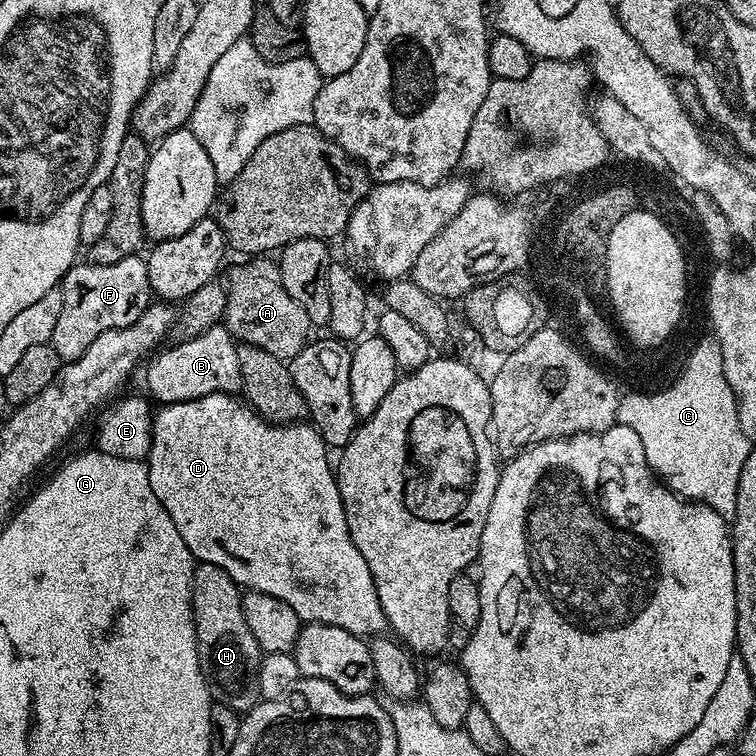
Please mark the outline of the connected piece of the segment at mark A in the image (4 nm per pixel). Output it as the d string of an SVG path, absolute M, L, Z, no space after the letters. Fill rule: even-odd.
M252 258L248 264L240 264L232 268L226 277L227 296L223 323L232 337L240 344L258 346L266 350L266 354L274 354L282 361L291 362L309 343L310 325L306 318L306 310L286 294L286 286L282 286L280 269L268 258Z

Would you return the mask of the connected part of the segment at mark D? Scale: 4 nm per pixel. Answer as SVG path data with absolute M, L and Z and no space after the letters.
M216 392L206 394L205 397L194 398L192 401L174 402L173 404L160 404L152 413L152 445L146 457L148 466L148 477L150 478L150 490L154 490L154 498L158 498L158 502L162 502L162 506L170 514L170 518L174 518L174 526L178 526L178 534L182 534L182 542L186 542L186 546L190 550L193 560L200 564L213 564L222 570L226 570L226 574L230 574L230 578L239 584L241 589L251 590L253 592L261 592L262 594L270 594L274 598L278 598L282 602L286 602L286 606L290 606L290 610L294 610L294 614L298 614L301 622L311 622L313 624L326 624L328 626L342 626L342 630L350 630L350 634L371 637L373 634L380 634L383 628L386 628L384 611L382 610L382 602L378 602L378 590L374 586L374 578L370 574L370 566L366 566L366 558L362 558L362 554L358 554L358 546L354 546L354 538L350 538L350 530L346 526L346 514L342 506L342 498L338 490L338 482L336 481L336 473L334 471L333 461L328 461L330 449L315 427L308 422L297 422L295 424L274 424L270 420L264 419L256 413L239 395L232 395L226 392Z

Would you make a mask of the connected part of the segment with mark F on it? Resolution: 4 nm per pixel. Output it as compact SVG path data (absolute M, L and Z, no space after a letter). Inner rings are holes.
M143 255L127 256L122 258L122 262L109 264L77 263L64 275L62 281L62 314L58 314L58 322L54 326L54 334L50 341L52 349L64 362L82 358L82 354L86 354L86 349L94 343L94 338L98 338L98 334L106 334L106 330L114 330L122 326L130 326L130 322L138 322L140 315L148 309L148 305L153 303L153 300L148 262Z

